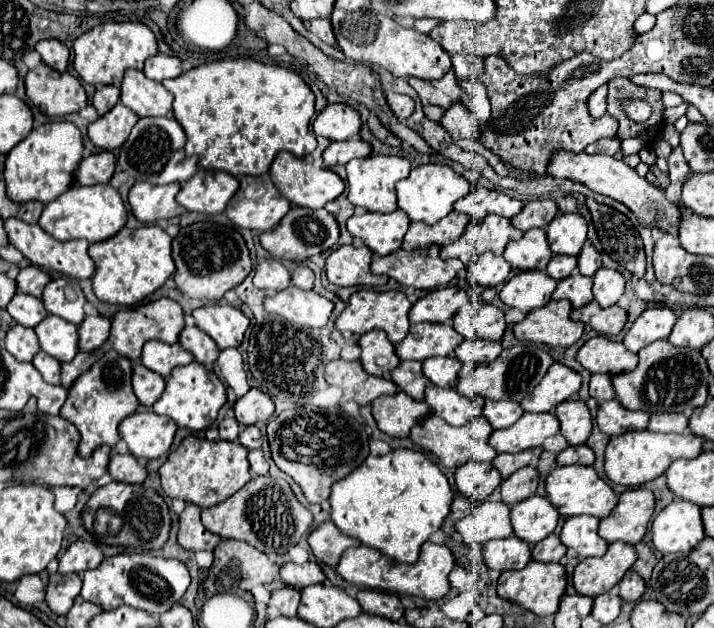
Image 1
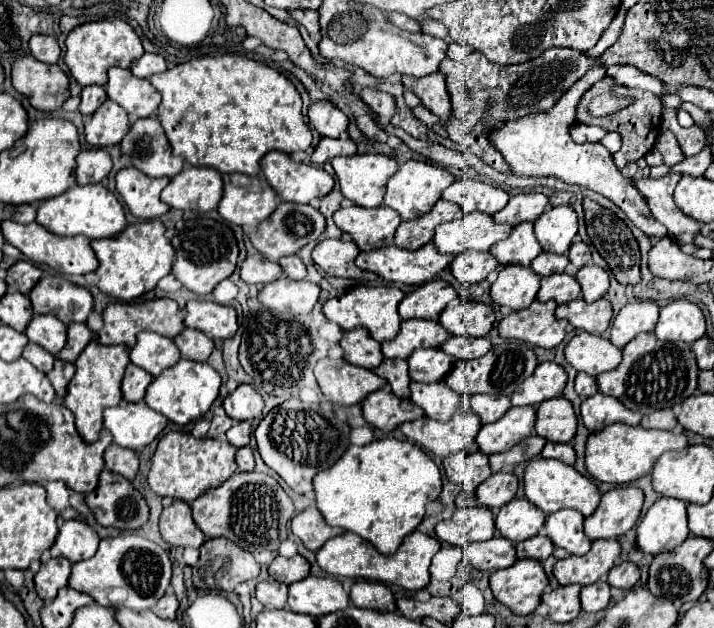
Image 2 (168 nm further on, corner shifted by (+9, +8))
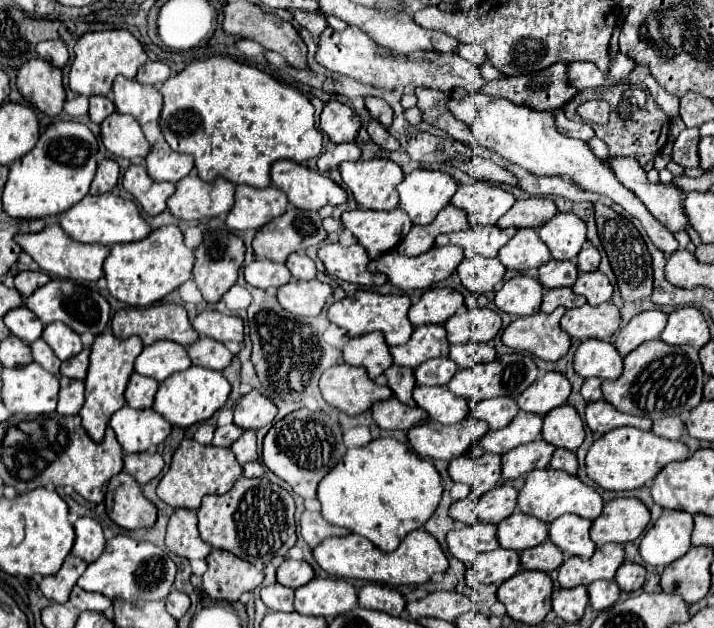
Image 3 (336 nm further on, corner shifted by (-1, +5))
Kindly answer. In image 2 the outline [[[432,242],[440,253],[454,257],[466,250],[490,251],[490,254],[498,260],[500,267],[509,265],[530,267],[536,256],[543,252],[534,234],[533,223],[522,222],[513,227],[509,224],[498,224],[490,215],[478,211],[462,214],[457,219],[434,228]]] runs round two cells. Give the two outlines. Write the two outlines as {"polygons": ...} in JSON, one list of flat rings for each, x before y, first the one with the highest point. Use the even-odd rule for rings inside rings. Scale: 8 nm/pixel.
{"polygons":[[[474,211,434,228,432,242,440,253,454,257,466,250,489,252,494,244,507,238,512,228,494,222,488,214]],[[522,222,513,226,507,238,494,244,489,251,498,260,500,267,530,267,536,256,543,252,543,248,534,234,533,223]]]}

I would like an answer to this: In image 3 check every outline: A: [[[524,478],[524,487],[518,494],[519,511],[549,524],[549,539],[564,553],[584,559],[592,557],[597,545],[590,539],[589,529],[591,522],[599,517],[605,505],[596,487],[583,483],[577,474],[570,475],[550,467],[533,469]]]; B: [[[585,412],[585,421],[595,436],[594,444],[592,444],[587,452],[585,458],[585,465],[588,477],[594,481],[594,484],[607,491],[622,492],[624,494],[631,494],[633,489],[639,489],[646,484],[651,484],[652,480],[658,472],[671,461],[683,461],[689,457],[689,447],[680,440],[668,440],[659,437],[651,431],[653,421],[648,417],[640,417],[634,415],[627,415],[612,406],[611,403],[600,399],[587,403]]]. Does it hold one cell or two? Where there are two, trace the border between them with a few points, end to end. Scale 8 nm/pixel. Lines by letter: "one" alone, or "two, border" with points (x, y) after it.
A: two, border (591, 521), (579, 514), (568, 512), (557, 516), (549, 524)
B: two, border (650, 430), (623, 425), (612, 428), (595, 437)

